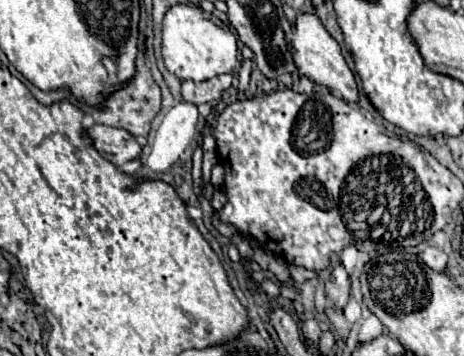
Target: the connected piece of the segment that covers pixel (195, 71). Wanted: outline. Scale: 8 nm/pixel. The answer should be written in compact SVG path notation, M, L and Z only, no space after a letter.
M176 4L164 16L162 58L166 68L180 80L210 80L220 74L230 74L238 62L238 40L232 28L214 22L204 10L194 4Z

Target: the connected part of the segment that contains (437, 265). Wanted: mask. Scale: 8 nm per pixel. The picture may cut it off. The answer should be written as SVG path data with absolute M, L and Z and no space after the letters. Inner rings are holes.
M428 246L422 254L420 254L420 260L430 266L432 270L444 270L446 268L446 262L448 262L448 256L436 248L436 246Z

